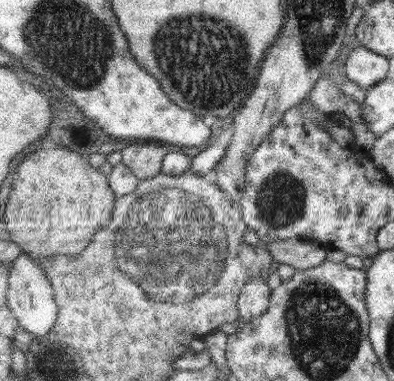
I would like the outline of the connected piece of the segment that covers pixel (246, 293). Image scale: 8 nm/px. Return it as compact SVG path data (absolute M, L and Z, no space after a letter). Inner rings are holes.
M259 277L247 283L243 287L238 301L239 318L248 323L266 313L270 306L273 288L274 286L271 283L264 283Z

